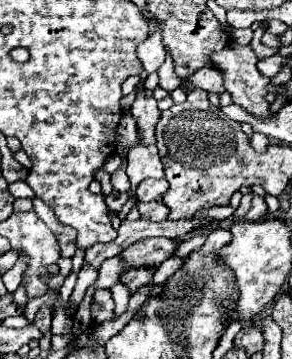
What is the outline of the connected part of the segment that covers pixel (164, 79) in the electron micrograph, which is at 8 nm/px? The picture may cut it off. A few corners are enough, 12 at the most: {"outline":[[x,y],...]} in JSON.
{"outline":[[169,51],[165,63],[159,67],[159,87],[171,93],[181,85],[175,75]]}

